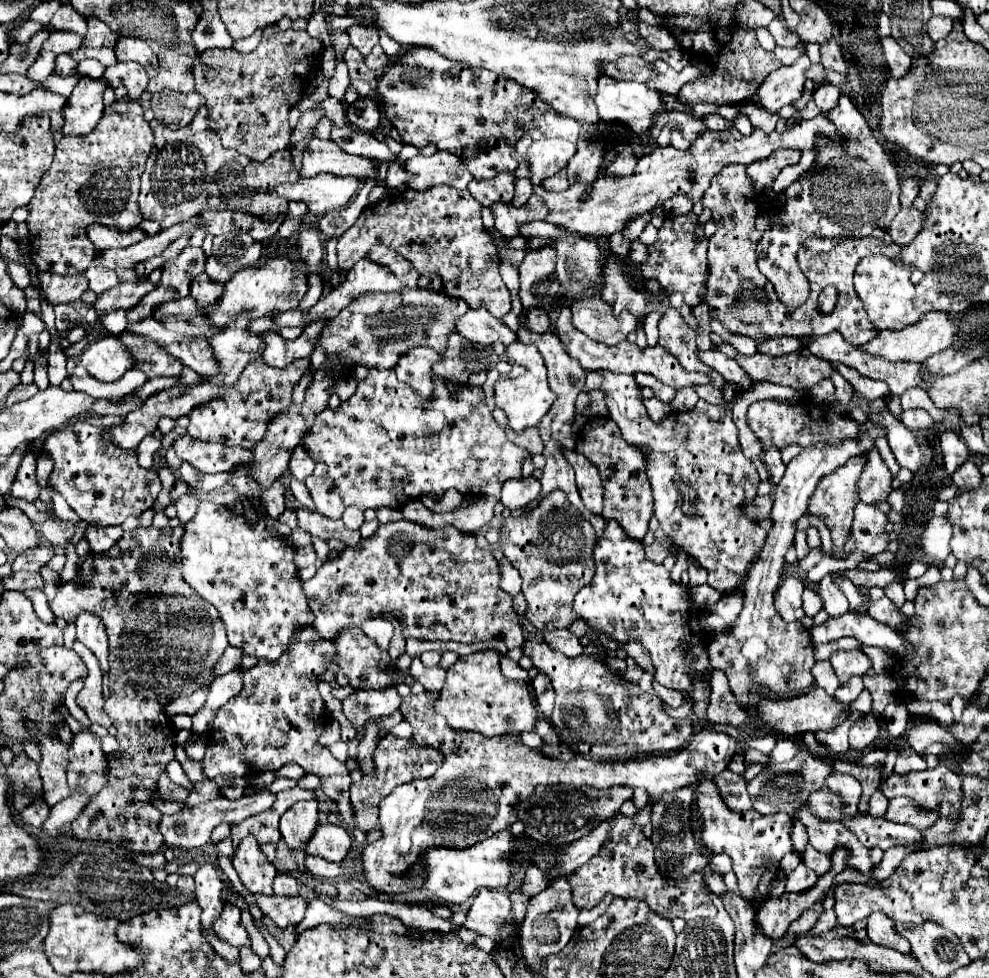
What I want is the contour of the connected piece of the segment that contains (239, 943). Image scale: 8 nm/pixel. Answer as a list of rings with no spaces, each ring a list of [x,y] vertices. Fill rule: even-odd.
[[[227,905],[215,921],[215,933],[233,947],[249,947],[249,933],[241,925],[241,911],[235,905]]]

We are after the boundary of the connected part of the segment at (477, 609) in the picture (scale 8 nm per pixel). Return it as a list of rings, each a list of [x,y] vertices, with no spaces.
[[[401,519],[379,525],[369,539],[359,543],[359,549],[347,547],[337,559],[325,561],[317,569],[315,577],[303,583],[303,591],[315,615],[315,629],[325,639],[335,639],[345,629],[361,627],[361,623],[371,615],[391,615],[403,625],[405,637],[423,641],[477,643],[503,635],[507,649],[515,649],[525,643],[525,637],[513,609],[513,597],[499,587],[499,581],[499,561],[489,551],[477,547],[473,533],[463,533],[451,525],[443,529],[429,529]]]

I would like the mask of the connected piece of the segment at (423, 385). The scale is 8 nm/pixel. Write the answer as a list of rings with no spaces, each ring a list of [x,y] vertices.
[[[419,347],[419,349],[409,349],[399,363],[395,365],[395,373],[397,379],[407,383],[411,389],[415,389],[415,393],[423,399],[429,399],[433,395],[433,365],[439,361],[441,357],[427,347]]]

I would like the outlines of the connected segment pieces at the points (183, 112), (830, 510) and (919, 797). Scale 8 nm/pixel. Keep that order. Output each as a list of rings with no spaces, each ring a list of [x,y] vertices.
[[[165,89],[151,97],[151,109],[155,113],[155,119],[169,129],[187,127],[201,105],[205,105],[205,99],[197,91],[177,93]]]
[[[865,455],[859,457],[851,457],[847,461],[847,465],[843,465],[839,471],[835,471],[831,477],[823,477],[821,485],[815,489],[811,501],[809,501],[809,513],[813,513],[815,517],[823,519],[823,523],[827,525],[827,529],[831,531],[831,541],[833,541],[833,557],[835,559],[843,559],[845,553],[845,543],[851,531],[851,521],[853,521],[853,509],[859,503],[859,493],[857,493],[857,479],[863,471],[867,463]]]
[[[939,765],[935,769],[925,769],[919,773],[907,773],[907,775],[897,775],[897,773],[889,773],[887,779],[881,783],[879,787],[883,791],[883,795],[897,797],[897,795],[907,795],[915,801],[915,805],[925,807],[925,809],[937,809],[941,813],[941,817],[951,817],[957,819],[959,817],[959,807],[961,807],[961,775],[953,773],[951,769],[947,769],[945,765]]]

